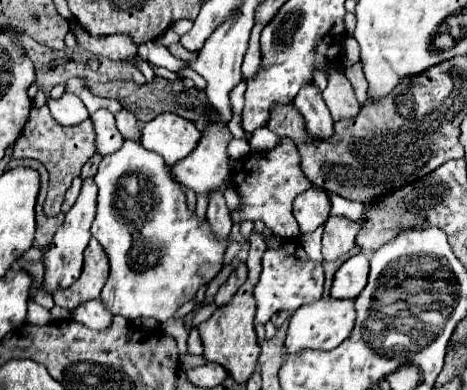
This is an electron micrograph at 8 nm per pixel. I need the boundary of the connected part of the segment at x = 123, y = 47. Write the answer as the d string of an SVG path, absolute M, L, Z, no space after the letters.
M72 23L72 33L78 39L78 45L112 60L125 60L136 55L138 46L129 35L110 35L110 37L92 37L82 25Z

